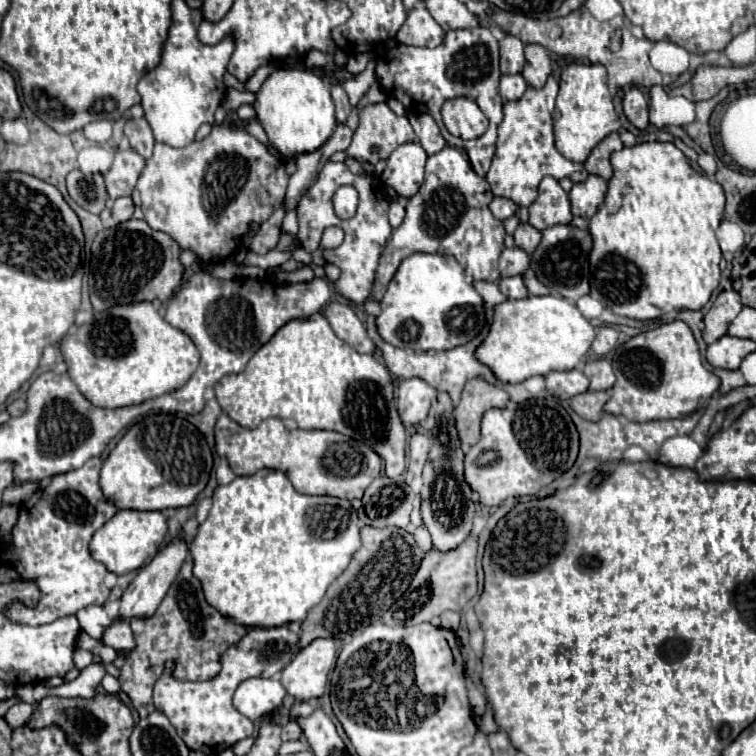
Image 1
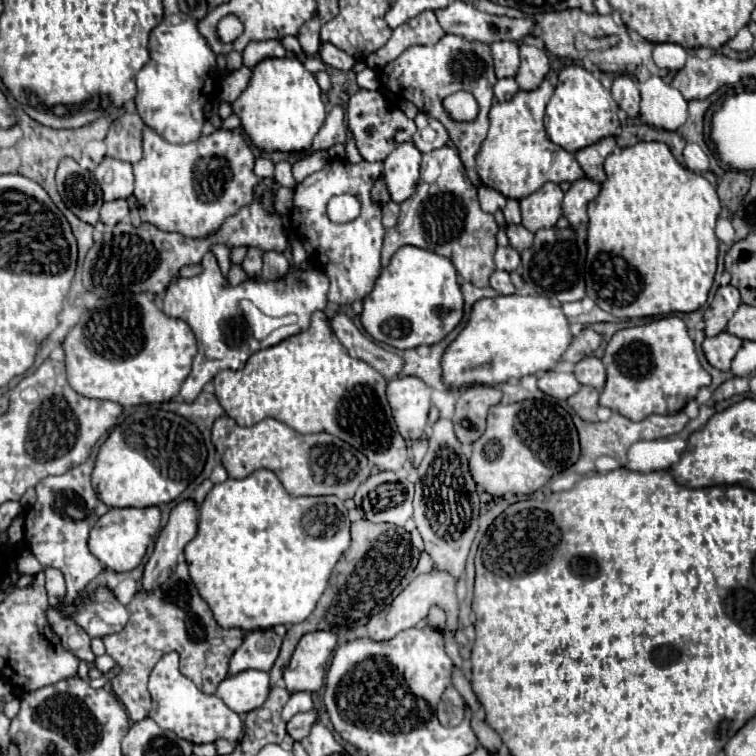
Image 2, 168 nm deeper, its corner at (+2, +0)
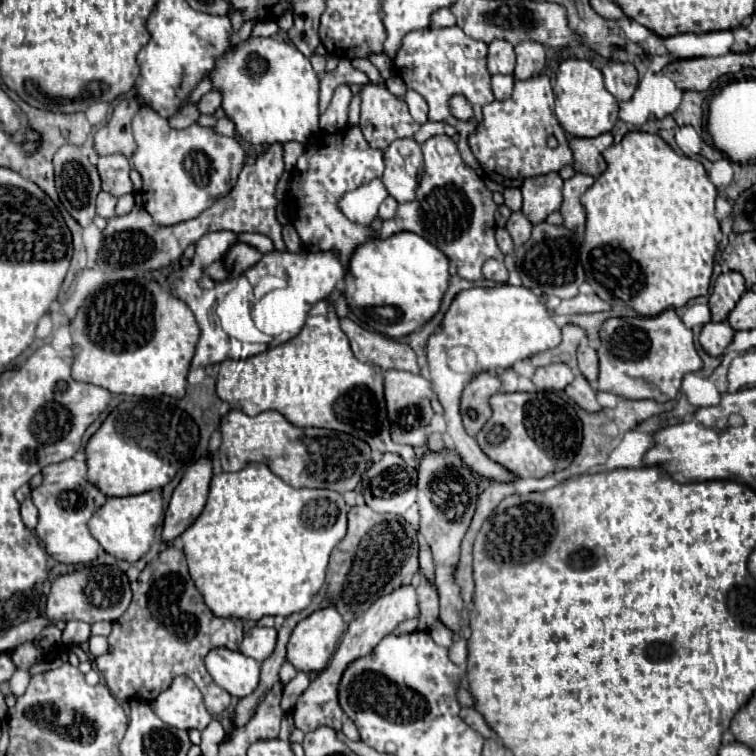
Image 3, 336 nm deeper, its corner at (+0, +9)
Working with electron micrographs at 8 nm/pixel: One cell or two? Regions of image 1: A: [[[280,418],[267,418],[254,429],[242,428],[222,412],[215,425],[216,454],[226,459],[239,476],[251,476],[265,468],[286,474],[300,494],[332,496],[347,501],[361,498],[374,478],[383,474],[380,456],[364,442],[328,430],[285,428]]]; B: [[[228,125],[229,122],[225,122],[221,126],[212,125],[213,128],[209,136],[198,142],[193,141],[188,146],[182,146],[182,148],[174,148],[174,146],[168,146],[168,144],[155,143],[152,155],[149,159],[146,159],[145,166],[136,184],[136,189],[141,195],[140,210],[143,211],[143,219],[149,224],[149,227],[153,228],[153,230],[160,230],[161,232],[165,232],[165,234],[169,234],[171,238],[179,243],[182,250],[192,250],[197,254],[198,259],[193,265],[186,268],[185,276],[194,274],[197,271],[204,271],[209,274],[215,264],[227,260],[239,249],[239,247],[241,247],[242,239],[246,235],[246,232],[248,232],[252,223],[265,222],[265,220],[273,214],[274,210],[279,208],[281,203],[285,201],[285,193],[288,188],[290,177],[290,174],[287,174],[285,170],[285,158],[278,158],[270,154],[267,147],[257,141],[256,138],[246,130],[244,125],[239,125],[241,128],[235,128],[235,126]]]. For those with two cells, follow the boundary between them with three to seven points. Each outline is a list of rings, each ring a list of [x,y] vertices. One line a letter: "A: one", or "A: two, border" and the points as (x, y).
A: one
B: one

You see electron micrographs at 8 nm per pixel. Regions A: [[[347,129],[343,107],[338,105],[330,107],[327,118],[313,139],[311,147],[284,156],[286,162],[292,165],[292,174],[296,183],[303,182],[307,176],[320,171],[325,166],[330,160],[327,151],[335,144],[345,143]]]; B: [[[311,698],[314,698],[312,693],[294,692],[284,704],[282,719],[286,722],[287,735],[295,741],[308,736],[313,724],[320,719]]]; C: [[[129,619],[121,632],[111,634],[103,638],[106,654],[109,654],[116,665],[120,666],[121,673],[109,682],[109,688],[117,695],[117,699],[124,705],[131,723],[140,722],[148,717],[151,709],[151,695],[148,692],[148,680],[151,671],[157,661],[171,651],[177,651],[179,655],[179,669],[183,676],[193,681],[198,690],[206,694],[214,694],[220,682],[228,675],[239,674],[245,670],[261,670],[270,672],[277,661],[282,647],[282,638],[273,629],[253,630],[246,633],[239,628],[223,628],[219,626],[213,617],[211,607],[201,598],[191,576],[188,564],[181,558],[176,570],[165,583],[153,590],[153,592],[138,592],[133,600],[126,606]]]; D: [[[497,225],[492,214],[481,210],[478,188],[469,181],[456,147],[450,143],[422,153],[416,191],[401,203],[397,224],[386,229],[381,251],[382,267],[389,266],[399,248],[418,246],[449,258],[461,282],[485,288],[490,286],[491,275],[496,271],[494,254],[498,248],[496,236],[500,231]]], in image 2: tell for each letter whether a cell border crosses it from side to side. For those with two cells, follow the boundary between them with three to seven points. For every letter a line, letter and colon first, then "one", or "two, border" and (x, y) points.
A: two, border (326, 151), (315, 150), (292, 165)
B: two, border (315, 708), (295, 713), (286, 722)
C: two, border (245, 632), (241, 644), (229, 659), (228, 672), (230, 674)
D: one

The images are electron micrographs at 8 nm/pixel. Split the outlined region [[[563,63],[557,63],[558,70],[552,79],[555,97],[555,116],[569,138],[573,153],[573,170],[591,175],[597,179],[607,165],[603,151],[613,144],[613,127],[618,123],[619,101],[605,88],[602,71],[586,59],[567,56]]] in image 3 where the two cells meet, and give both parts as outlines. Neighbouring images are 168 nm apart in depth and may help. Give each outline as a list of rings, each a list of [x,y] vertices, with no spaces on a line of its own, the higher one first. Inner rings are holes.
[[[567,57],[563,63],[557,63],[558,70],[552,79],[557,121],[569,137],[591,138],[611,132],[620,119],[620,102],[605,88],[602,71],[589,60]]]
[[[602,133],[591,138],[570,136],[568,140],[573,153],[573,170],[597,179],[607,167],[603,151],[613,144],[613,134]]]

